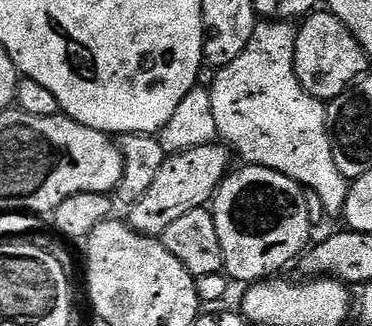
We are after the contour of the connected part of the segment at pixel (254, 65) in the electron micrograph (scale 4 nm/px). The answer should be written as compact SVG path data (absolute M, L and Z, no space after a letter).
M263 19L258 22L241 55L233 59L233 63L218 70L215 80L207 87L196 87L181 99L177 111L169 118L169 123L159 130L157 136L161 147L168 155L189 151L193 147L210 145L220 133L222 140L249 165L260 165L266 169L277 171L289 179L293 179L304 190L316 193L324 204L328 218L338 218L347 202L349 179L337 171L337 163L331 150L331 136L327 133L327 107L324 102L301 87L295 74L295 35L296 30L288 22L274 19Z

